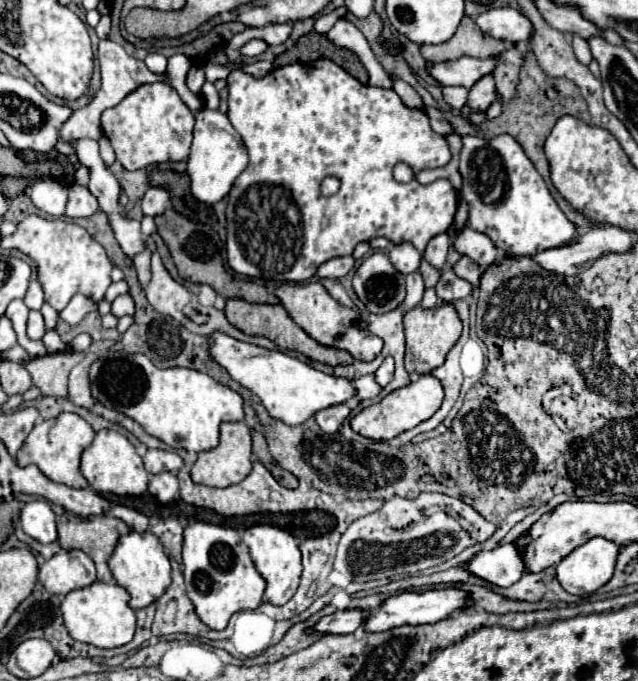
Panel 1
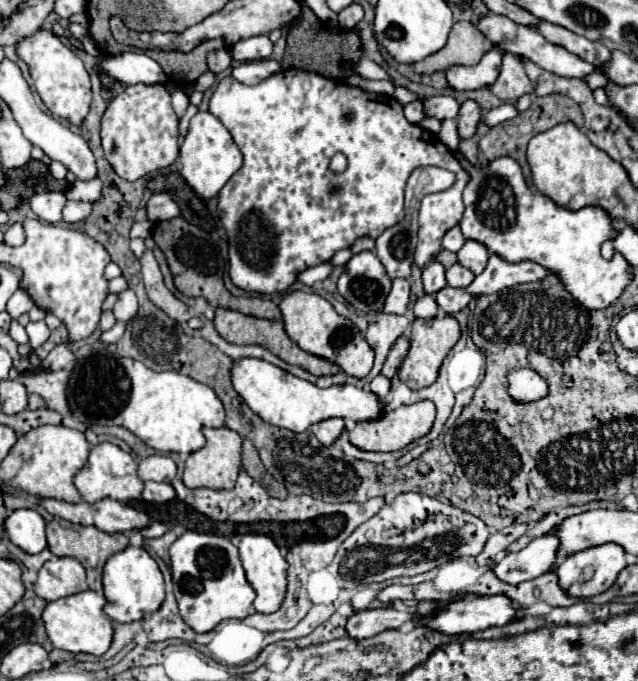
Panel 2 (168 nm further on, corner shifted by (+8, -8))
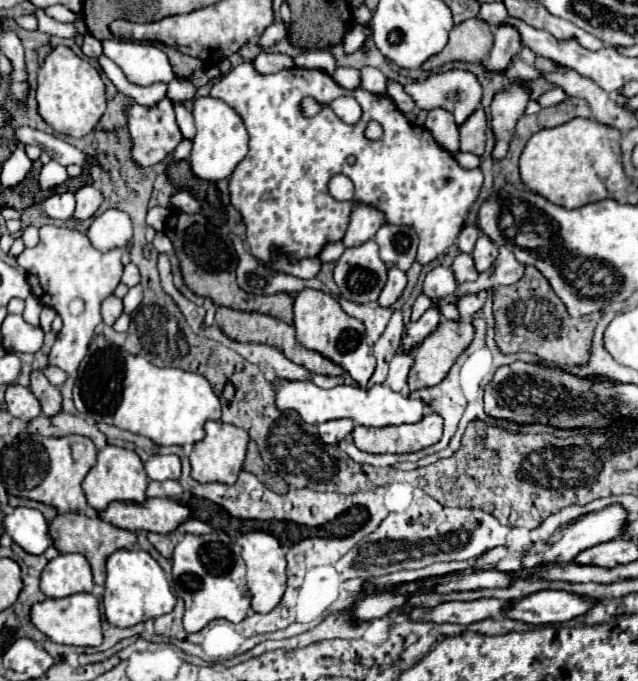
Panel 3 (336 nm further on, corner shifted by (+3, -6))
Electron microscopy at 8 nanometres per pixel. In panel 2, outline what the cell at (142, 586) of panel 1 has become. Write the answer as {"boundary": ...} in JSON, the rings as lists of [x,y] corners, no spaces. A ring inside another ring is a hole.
{"boundary":[[[127,547],[105,563],[103,569],[103,589],[105,589],[105,607],[109,619],[119,623],[131,623],[137,619],[143,619],[145,615],[157,611],[165,601],[165,583],[163,575],[157,567],[157,563],[151,559],[151,555],[143,547]]]}

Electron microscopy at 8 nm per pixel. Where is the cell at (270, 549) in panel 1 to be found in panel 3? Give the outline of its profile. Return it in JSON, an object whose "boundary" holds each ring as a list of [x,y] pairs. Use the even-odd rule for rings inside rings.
{"boundary":[[[252,531],[238,537],[238,545],[242,547],[242,559],[248,567],[248,587],[252,595],[252,609],[256,613],[270,613],[282,599],[286,591],[286,559],[282,553],[282,547],[276,537],[264,533],[264,531]]]}

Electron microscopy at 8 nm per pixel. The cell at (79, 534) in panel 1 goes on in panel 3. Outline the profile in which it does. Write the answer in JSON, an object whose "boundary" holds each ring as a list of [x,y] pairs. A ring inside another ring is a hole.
{"boundary":[[[62,513],[62,515],[58,515],[50,523],[50,535],[52,535],[54,547],[60,553],[80,553],[88,559],[88,563],[92,567],[92,573],[94,573],[94,583],[96,585],[104,585],[104,579],[106,579],[104,563],[114,551],[134,549],[136,547],[136,533],[126,531],[126,529],[118,529],[118,527],[98,519],[98,517],[88,517],[84,513]]]}

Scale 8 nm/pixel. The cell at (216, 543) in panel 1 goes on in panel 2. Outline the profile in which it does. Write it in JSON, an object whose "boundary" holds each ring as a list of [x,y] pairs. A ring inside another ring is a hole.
{"boundary":[[[185,531],[169,549],[173,593],[181,619],[195,631],[207,633],[223,619],[245,619],[255,599],[255,591],[245,579],[237,547],[223,535]]]}

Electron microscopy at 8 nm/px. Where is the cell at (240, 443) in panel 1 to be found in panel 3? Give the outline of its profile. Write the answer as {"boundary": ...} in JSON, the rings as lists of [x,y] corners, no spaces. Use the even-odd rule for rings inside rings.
{"boundary":[[[208,421],[204,425],[206,437],[198,441],[190,453],[190,463],[192,463],[192,477],[198,483],[226,483],[234,485],[238,479],[238,473],[244,463],[246,455],[246,445],[248,445],[248,433],[236,425],[228,425],[222,421]]]}

